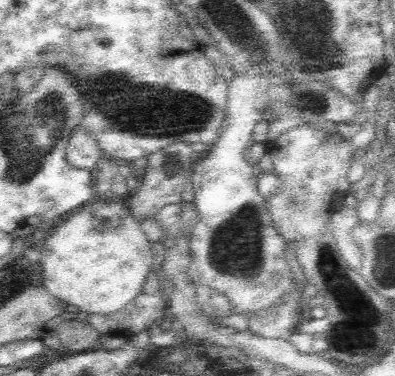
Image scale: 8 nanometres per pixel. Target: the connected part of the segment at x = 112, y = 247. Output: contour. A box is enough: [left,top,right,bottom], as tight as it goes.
[40,201,152,315]

